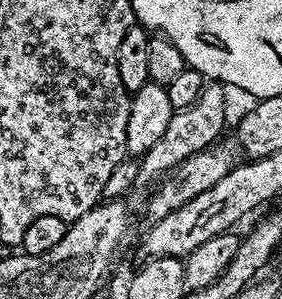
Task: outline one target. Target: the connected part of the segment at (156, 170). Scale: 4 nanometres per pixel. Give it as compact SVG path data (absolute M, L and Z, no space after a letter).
M217 81L211 82L204 86L192 105L175 110L172 121L168 121L168 129L164 129L164 137L160 137L160 141L156 141L156 145L152 145L152 149L148 149L145 155L141 156L139 172L134 183L135 188L153 188L171 171L175 171L180 164L188 161L188 157L213 147L223 138L222 130L226 127L225 93L227 94L223 84Z

